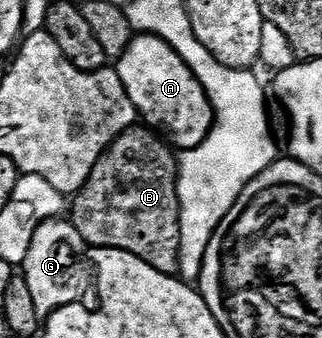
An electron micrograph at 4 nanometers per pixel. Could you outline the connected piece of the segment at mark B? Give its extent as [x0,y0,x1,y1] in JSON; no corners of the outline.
[72,127,180,275]

